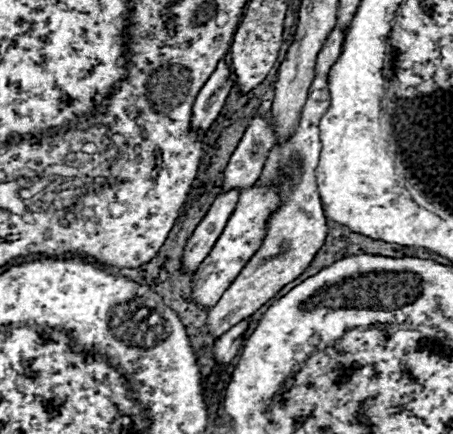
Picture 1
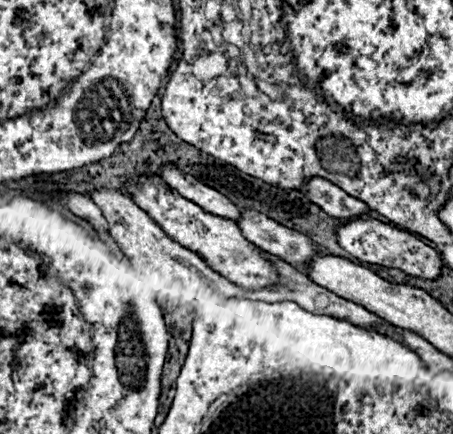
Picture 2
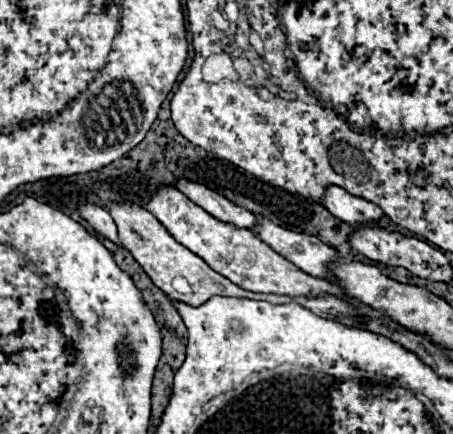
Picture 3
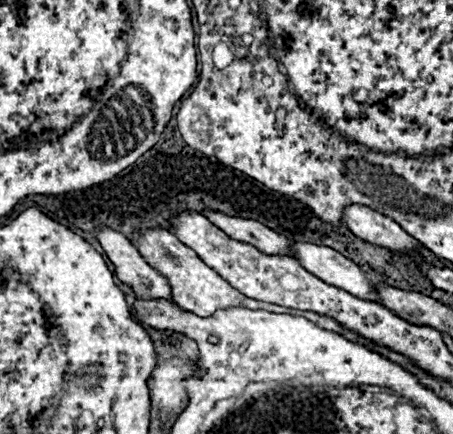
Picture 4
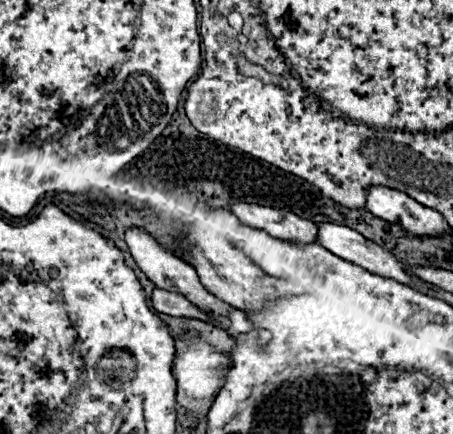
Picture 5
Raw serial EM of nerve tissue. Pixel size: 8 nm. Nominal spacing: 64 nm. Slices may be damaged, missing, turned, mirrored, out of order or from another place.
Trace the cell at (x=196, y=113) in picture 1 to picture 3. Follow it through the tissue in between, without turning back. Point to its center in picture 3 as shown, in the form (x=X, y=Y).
(x=353, y=210)

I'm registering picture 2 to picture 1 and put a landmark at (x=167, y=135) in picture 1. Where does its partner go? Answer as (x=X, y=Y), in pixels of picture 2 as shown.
(x=287, y=147)

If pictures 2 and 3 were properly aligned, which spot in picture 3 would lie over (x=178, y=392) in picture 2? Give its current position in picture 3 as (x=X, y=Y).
(x=173, y=390)

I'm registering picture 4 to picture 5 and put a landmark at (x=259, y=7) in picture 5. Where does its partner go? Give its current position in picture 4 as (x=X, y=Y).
(x=258, y=26)

